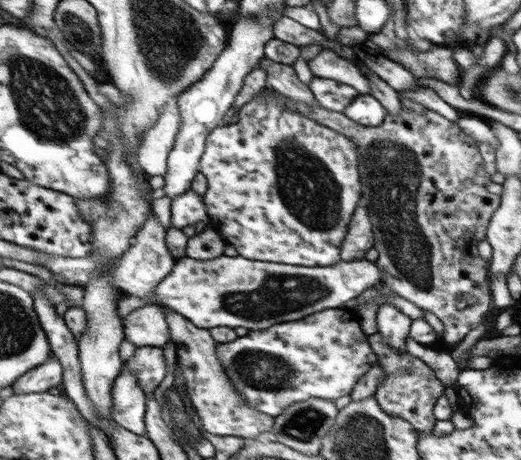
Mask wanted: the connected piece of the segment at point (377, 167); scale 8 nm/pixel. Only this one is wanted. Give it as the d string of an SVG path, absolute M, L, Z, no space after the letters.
M268 87L254 98L279 98L286 106L343 134L355 144L363 186L361 204L369 211L375 242L373 248L379 255L375 266L381 270L381 282L396 295L414 303L417 308L431 311L441 320L444 329L440 338L442 347L451 349L472 329L479 327L491 312L492 291L489 262L479 256L478 243L486 239L487 227L493 213L499 208L502 197L490 193L484 187L491 183L491 176L483 168L478 141L467 135L454 121L447 120L433 110L425 110L424 114L419 115L416 111L403 107L397 115L387 113L381 125L367 127L351 121L343 112L325 109L318 102L313 105L297 103Z

